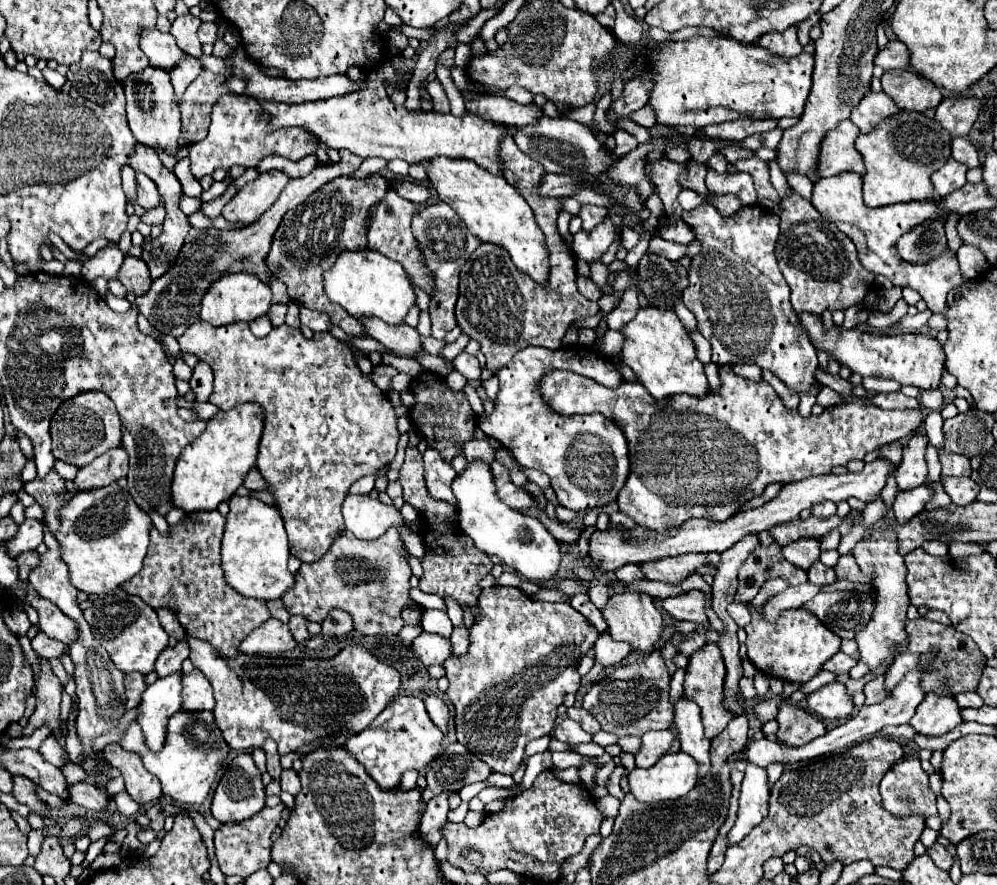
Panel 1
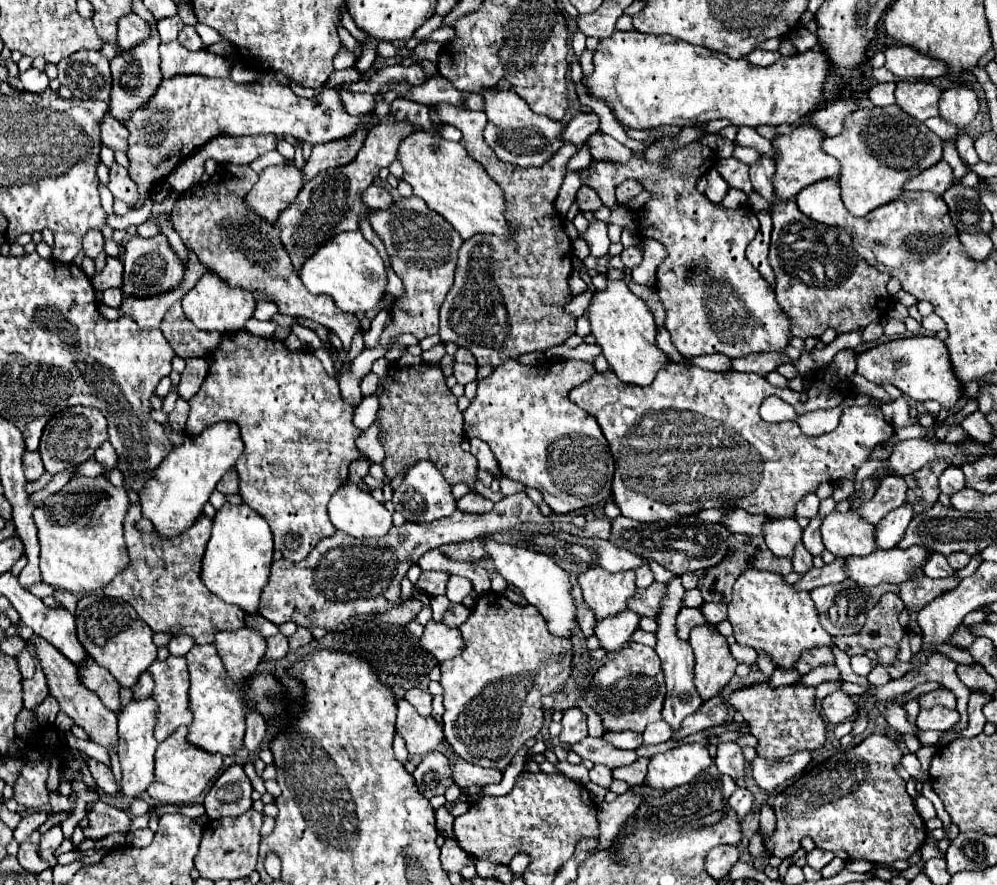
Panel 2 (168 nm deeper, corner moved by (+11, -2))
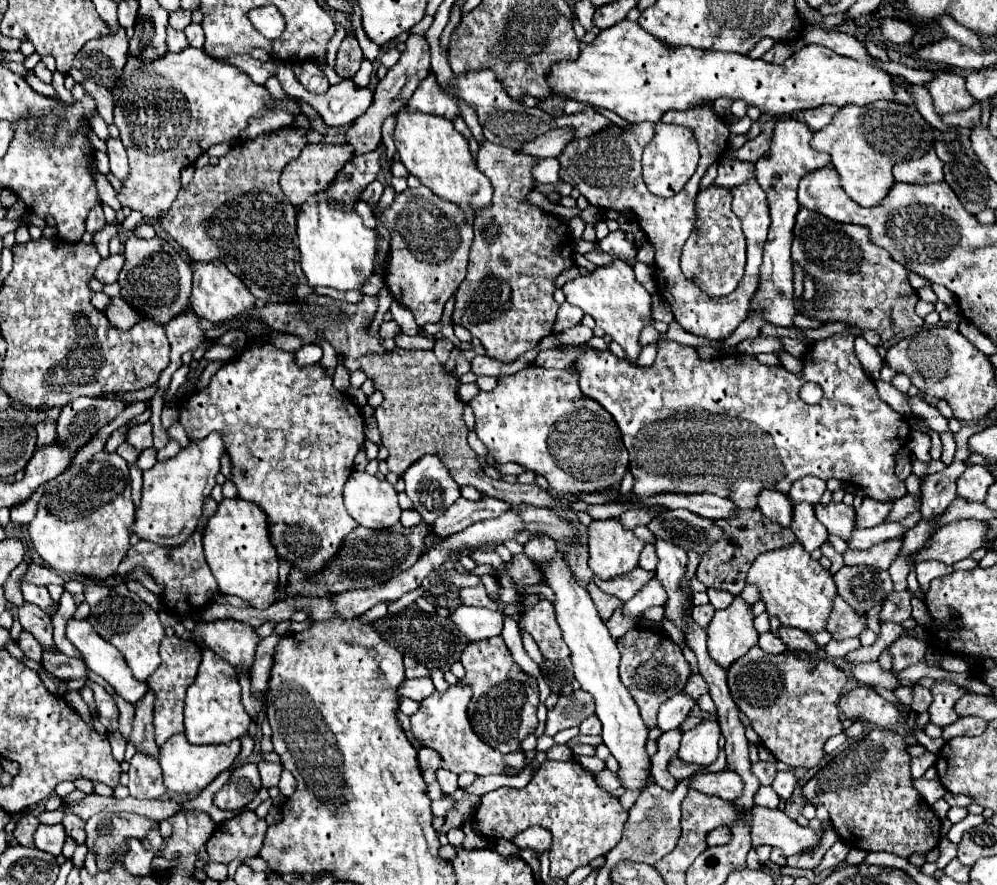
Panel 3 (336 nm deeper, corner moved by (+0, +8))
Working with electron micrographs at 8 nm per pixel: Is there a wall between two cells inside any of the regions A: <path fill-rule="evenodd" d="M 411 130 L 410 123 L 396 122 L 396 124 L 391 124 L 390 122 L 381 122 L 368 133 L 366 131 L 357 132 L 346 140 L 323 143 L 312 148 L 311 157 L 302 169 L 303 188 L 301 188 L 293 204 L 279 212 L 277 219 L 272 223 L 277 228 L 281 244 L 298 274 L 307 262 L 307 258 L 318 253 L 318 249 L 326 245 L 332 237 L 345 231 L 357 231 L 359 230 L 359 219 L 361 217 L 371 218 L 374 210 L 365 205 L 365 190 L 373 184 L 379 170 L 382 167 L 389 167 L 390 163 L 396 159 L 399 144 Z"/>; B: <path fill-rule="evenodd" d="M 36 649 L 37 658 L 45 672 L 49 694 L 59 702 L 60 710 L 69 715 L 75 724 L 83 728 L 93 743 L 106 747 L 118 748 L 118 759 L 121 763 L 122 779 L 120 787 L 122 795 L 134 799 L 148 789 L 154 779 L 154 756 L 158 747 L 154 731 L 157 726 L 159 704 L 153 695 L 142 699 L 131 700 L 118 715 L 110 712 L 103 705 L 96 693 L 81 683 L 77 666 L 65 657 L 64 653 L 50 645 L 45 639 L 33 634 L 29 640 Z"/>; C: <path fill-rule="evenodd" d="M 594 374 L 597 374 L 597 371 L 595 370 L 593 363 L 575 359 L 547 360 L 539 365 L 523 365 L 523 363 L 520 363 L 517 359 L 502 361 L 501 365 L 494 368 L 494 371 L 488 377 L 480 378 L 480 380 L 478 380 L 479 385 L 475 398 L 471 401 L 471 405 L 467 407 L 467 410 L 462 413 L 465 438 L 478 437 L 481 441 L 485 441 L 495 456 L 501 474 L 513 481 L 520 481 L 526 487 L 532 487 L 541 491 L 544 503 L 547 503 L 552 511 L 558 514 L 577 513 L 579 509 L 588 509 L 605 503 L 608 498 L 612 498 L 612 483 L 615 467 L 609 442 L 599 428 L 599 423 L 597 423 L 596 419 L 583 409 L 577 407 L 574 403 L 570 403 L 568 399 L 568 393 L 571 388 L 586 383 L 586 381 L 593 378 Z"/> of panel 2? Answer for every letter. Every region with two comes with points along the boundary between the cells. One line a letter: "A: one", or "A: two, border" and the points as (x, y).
A: two, border (367, 133), (357, 154), (347, 164), (327, 168), (304, 183)
B: two, border (117, 715), (117, 731), (118, 747)
C: one

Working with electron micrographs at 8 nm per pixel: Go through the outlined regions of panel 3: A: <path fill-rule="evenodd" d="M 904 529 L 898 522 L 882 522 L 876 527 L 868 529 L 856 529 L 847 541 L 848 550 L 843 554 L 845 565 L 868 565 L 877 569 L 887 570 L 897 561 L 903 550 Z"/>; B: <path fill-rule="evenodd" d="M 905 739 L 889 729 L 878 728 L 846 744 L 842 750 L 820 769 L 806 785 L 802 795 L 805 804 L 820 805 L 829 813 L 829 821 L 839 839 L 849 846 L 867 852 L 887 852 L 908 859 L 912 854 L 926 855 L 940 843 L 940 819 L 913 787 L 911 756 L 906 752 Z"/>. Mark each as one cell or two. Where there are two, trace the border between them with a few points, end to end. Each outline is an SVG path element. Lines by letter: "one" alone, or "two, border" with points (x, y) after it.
A: two, border (902, 536), (887, 538), (863, 550), (848, 550)
B: one

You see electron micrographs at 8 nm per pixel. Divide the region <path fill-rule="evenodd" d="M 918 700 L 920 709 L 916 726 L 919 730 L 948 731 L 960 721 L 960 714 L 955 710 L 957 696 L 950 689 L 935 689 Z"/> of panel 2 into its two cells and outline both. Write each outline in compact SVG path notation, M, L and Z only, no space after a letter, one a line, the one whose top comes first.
M947 688L935 689L926 695L923 694L918 700L920 708L944 705L947 709L955 709L957 705L957 696L953 694L953 691Z
M933 705L929 708L922 707L916 716L916 726L921 731L948 731L959 720L960 714L955 709L947 709L944 705Z

